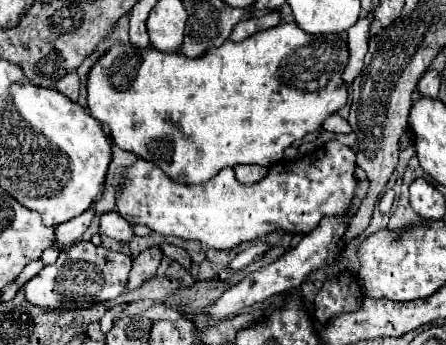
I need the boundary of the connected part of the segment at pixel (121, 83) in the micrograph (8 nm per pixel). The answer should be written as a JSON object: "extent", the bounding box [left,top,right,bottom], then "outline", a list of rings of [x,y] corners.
{"extent":[88,23,348,185],"outline":[[[294,23],[260,31],[240,43],[224,41],[224,45],[208,49],[196,59],[150,47],[138,51],[124,45],[118,55],[112,55],[110,49],[92,67],[88,109],[94,119],[108,125],[114,145],[154,163],[178,183],[200,185],[224,167],[242,163],[270,167],[282,159],[286,147],[318,131],[328,115],[346,105],[346,85],[342,81],[346,63],[348,45],[342,35],[314,37]]]}

